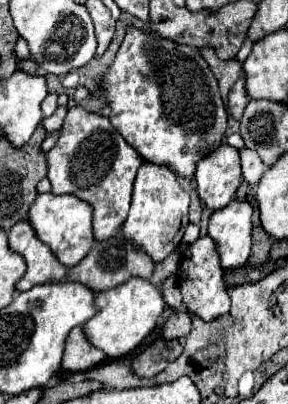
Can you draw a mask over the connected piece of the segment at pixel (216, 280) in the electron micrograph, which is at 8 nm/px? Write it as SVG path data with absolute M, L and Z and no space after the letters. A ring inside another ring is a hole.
M199 237L193 245L189 245L183 253L183 267L177 275L179 289L183 295L183 305L191 315L197 315L203 321L213 321L225 313L229 313L229 295L223 281L223 269L219 263L219 255L215 251L215 243L211 237Z

